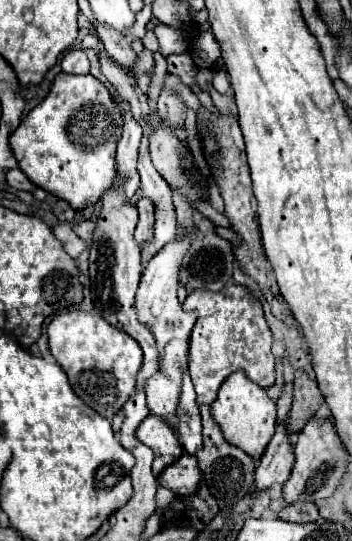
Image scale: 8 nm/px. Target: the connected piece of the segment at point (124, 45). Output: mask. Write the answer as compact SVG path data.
M94 25L96 31L98 31L98 37L102 39L104 43L104 49L106 53L118 63L122 65L124 69L134 69L136 61L138 61L138 55L132 51L130 47L130 41L124 41L122 37L116 37L116 33L112 33L112 29L104 27L104 25Z

